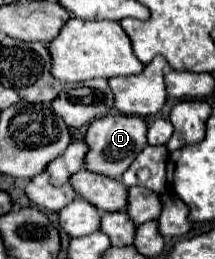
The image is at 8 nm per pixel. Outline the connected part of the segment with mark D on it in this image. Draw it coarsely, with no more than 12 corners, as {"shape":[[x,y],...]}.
{"shape":[[138,116],[88,126],[84,168],[122,180],[146,146]]}

